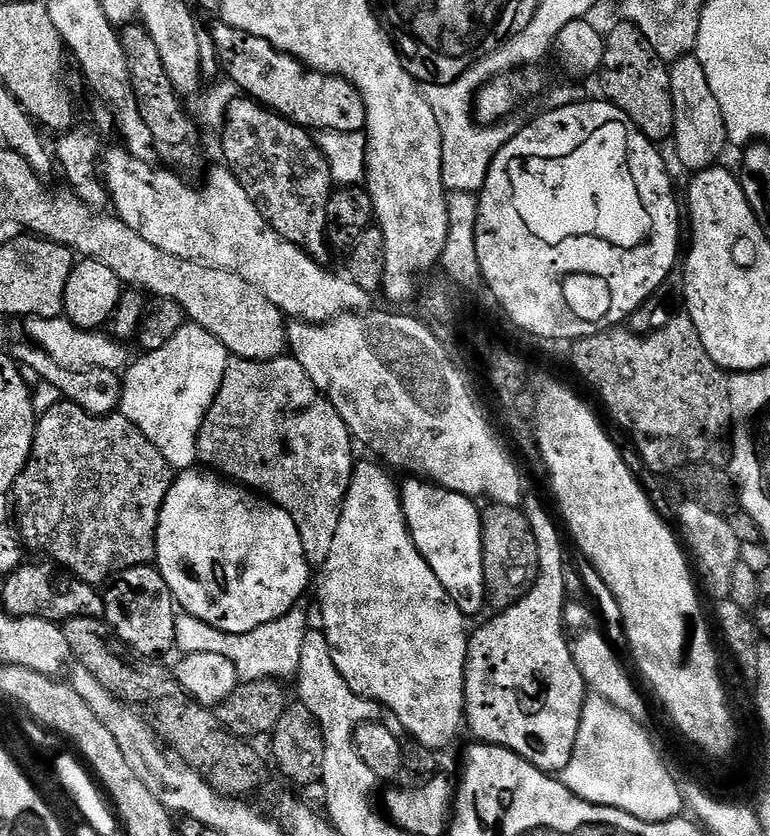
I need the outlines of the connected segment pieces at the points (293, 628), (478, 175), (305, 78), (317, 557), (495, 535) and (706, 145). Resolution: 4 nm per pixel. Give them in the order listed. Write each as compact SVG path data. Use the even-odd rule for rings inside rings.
M297 606L289 610L285 616L277 620L266 622L250 633L236 635L224 633L197 617L187 614L177 615L176 618L176 648L181 653L207 652L209 654L222 654L230 658L237 668L241 681L276 680L283 672L295 673L299 666L300 644L305 632L310 628L308 616Z
M497 50L490 56L479 60L473 68L468 68L457 78L453 84L437 84L434 92L434 107L438 126L442 130L442 174L444 187L449 193L472 192L479 193L483 188L490 166L494 158L519 134L522 127L521 121L509 118L499 124L481 126L474 115L474 101L476 93L483 84L487 84L493 76L499 76L509 70L515 69L520 60L516 52Z
M253 36L252 52L250 52L250 80L254 80L254 93L251 99L257 104L271 108L273 112L293 124L299 124L301 128L319 130L321 132L364 132L368 119L366 118L366 106L360 97L360 91L351 82L342 76L329 76L325 73L309 68L300 60L294 59L290 54L279 52L270 42Z
M275 356L273 360L242 360L232 358L227 361L222 378L221 388L210 406L205 420L202 422L201 430L198 436L198 456L209 469L213 469L221 476L243 485L247 489L255 490L263 494L274 504L283 507L292 516L297 524L304 554L314 568L323 567L329 557L330 546L334 542L334 534L338 534L338 522L340 521L340 512L344 508L344 499L348 493L348 487L352 481L352 470L354 459L352 460L352 444L354 437L348 431L346 422L338 414L338 410L328 401L327 396L323 396L314 386L310 374L306 374L301 364L293 356Z
M493 503L492 508L484 508L482 512L482 519L484 521L484 587L487 595L492 596L512 596L508 598L519 598L525 596L536 585L536 568L538 566L538 546L534 542L534 534L530 530L530 522L524 517L523 511L517 510L515 507L507 504Z
M694 54L673 61L669 71L671 96L675 108L675 135L682 138L695 135L699 138L699 140L680 140L677 142L678 160L686 169L690 170L689 172L704 171L705 168L711 167L717 161L715 159L727 141L720 106L718 106L714 96L709 93L704 68Z

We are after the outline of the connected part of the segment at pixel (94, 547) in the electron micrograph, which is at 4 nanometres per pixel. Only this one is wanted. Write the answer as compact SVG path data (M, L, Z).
M69 402L59 403L53 408L46 409L45 412L43 409L42 415L36 421L36 437L32 443L32 453L28 455L28 465L21 472L14 489L14 524L25 549L33 548L34 551L44 555L41 557L55 562L59 567L71 572L73 576L77 576L79 580L100 586L113 573L121 572L123 568L139 568L151 565L155 561L156 528L159 526L164 499L172 486L174 471L166 458L147 440L146 434L121 414L95 416Z

